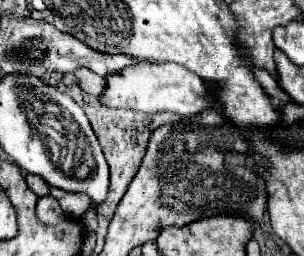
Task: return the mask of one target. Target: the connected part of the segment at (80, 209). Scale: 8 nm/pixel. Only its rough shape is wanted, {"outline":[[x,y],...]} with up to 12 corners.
{"outline":[[53,187],[65,215],[83,217],[91,207],[85,193],[71,193]]}

